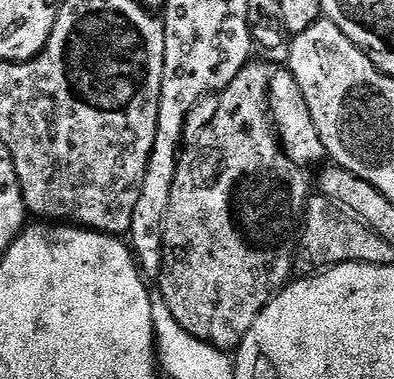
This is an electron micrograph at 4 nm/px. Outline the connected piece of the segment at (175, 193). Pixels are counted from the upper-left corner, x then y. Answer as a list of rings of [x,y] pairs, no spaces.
[[[250,60],[239,72],[239,76],[235,76],[235,80],[231,80],[231,84],[227,84],[227,88],[220,91],[219,112],[215,112],[211,124],[207,124],[207,128],[203,128],[203,132],[199,132],[190,141],[193,143],[190,146],[188,143],[178,157],[175,184],[171,184],[171,204],[167,208],[167,220],[163,232],[163,264],[159,279],[159,285],[161,285],[159,296],[165,301],[167,308],[171,308],[171,316],[175,316],[175,320],[179,320],[179,324],[183,324],[183,328],[187,328],[191,336],[226,352],[236,351],[241,341],[247,336],[247,332],[251,332],[251,324],[255,324],[259,312],[263,312],[268,302],[294,277],[293,261],[296,260],[297,254],[299,258],[299,235],[303,230],[305,209],[311,197],[309,178],[305,175],[308,173],[287,157],[281,146],[281,139],[277,137],[273,119],[269,113],[270,75],[270,67],[265,67],[257,60]]]

